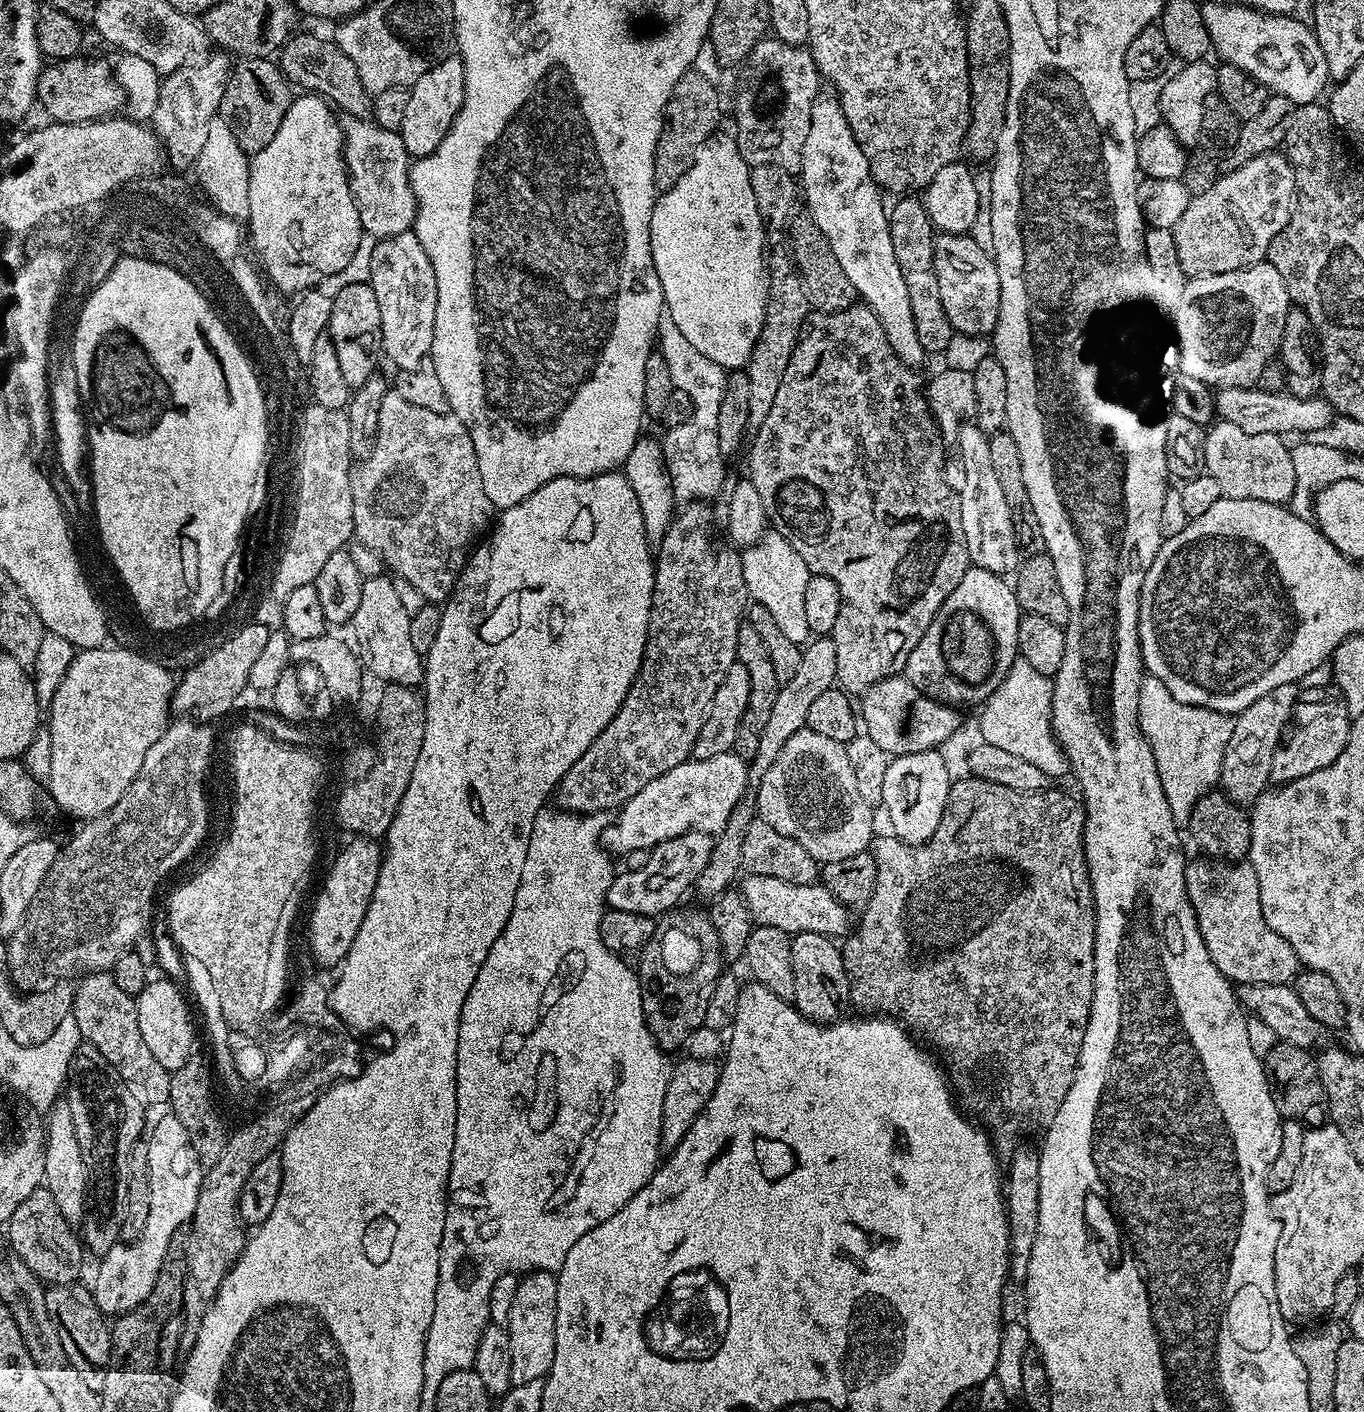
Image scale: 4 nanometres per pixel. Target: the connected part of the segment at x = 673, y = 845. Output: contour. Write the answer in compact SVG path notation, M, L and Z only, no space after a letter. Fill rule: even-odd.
M690 831L678 838L670 838L650 850L645 866L634 869L629 867L626 872L617 871L613 875L608 887L607 907L614 912L625 912L626 914L642 914L653 918L663 917L665 912L671 912L673 908L681 903L680 900L695 885L698 874L706 867L706 862L712 853L714 840L707 832Z

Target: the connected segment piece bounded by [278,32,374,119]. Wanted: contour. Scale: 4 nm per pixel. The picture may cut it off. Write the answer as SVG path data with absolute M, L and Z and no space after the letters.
M295 33L281 48L278 63L289 83L302 87L300 89L303 91L321 95L338 110L342 109L345 115L363 119L371 113L373 93L368 92L366 86L362 86L354 62L331 39L324 40L314 34Z

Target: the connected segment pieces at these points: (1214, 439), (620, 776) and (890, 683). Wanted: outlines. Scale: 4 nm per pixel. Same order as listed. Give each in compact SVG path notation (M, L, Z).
M1217 419L1206 432L1204 467L1217 480L1227 498L1287 505L1296 492L1296 479L1292 453L1284 442L1283 435L1248 434L1241 426Z
M693 502L686 504L683 505L682 510L675 513L672 517L672 524L659 540L658 547L654 552L654 563L656 565L654 594L652 595L652 613L648 623L648 641L642 658L642 666L638 670L636 681L630 686L618 714L614 714L614 718L606 726L606 730L602 730L602 734L598 738L594 738L590 750L586 750L586 754L582 754L582 758L578 758L578 762L574 762L574 766L570 766L570 770L560 780L558 797L560 796L561 802L564 803L561 805L569 812L591 814L593 812L607 813L608 808L612 808L611 810L619 809L627 800L634 798L634 794L638 794L638 790L642 790L642 786L654 782L654 778L666 774L666 770L674 770L674 766L684 763L691 757L692 747L698 738L698 730L702 730L702 722L708 716L708 707L712 704L714 690L718 690L718 686L722 686L722 678L726 678L726 670L730 670L730 666L737 663L738 630L745 619L746 609L750 603L746 578L742 574L741 553L736 550L727 552L724 548L716 548L715 542L712 541L713 529L710 527L712 523L712 508L707 503Z
M903 675L878 681L863 693L862 700L864 700L864 705L859 705L858 712L862 717L863 731L870 738L874 738L875 744L882 746L882 750L886 750L889 757L939 749L941 747L939 744L946 743L955 734L956 727L960 724L960 716L956 713L959 711L955 707L941 704L938 700L931 700L930 697L924 696Z

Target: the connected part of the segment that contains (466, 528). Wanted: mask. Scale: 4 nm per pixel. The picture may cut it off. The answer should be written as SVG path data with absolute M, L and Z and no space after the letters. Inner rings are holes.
M390 390L380 400L378 426L371 440L372 453L361 464L360 462L357 463L352 472L353 530L355 532L355 539L370 549L381 561L384 562L385 560L393 568L393 573L397 577L410 582L410 585L414 586L419 594L422 594L424 600L427 602L447 601L456 588L456 580L460 576L460 571L464 569L464 563L468 561L474 545L489 531L490 525L494 520L492 503L490 498L486 498L486 490L482 490L482 474L478 470L478 458L474 454L474 442L470 438L468 427L455 414L422 410L422 406L414 406L414 402L406 402L406 398L402 398L402 394Z

